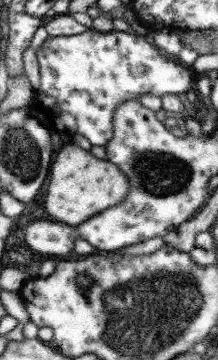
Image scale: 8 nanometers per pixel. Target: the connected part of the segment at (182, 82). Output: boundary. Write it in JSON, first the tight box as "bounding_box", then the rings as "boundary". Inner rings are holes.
{"bounding_box":[29,28,194,147],"boundary":[[[93,28],[87,29],[81,34],[74,34],[73,36],[56,36],[48,37],[45,42],[38,48],[36,53],[38,59],[38,66],[40,70],[40,87],[35,91],[33,102],[29,105],[32,109],[32,115],[37,117],[50,131],[67,133],[67,134],[84,134],[92,145],[106,147],[110,140],[114,137],[115,116],[116,110],[128,100],[139,99],[144,94],[154,94],[155,96],[165,96],[168,94],[181,94],[194,89],[193,84],[193,70],[181,63],[170,61],[165,57],[160,50],[154,45],[145,35],[135,36],[129,32],[123,31],[107,31],[100,32]]]}

